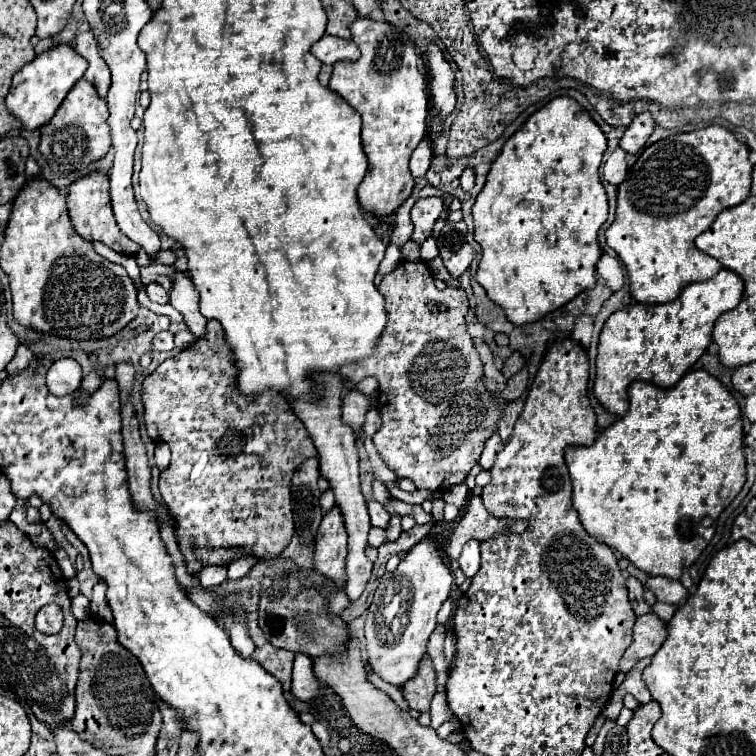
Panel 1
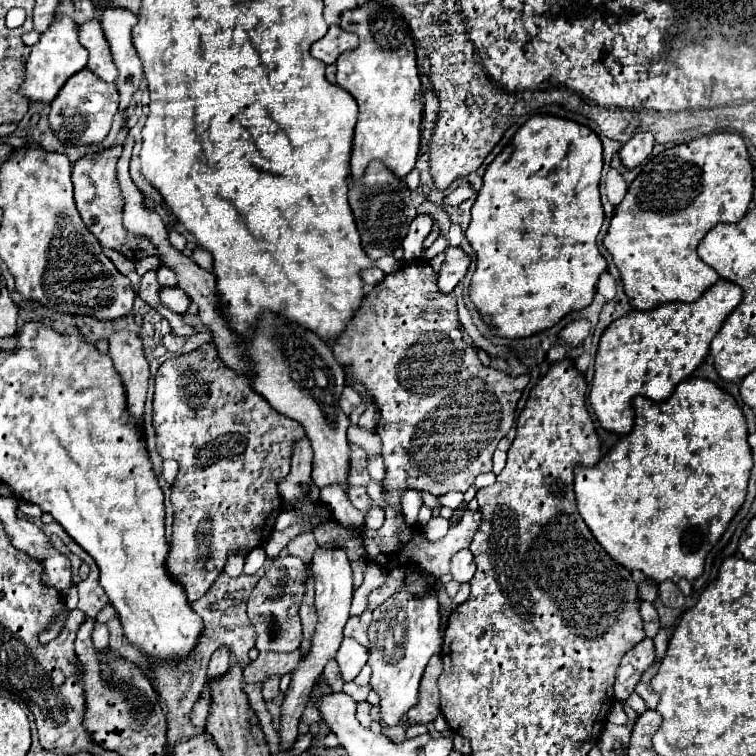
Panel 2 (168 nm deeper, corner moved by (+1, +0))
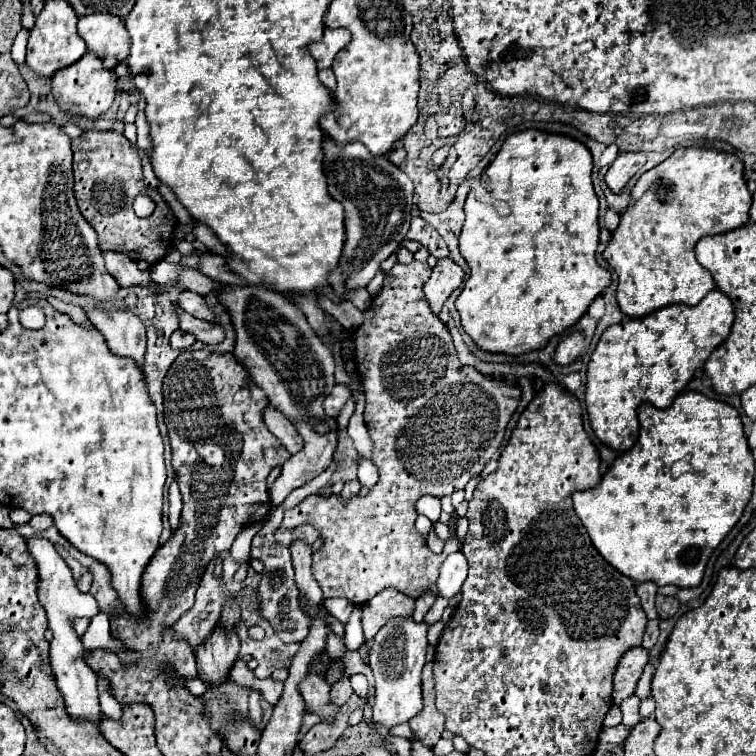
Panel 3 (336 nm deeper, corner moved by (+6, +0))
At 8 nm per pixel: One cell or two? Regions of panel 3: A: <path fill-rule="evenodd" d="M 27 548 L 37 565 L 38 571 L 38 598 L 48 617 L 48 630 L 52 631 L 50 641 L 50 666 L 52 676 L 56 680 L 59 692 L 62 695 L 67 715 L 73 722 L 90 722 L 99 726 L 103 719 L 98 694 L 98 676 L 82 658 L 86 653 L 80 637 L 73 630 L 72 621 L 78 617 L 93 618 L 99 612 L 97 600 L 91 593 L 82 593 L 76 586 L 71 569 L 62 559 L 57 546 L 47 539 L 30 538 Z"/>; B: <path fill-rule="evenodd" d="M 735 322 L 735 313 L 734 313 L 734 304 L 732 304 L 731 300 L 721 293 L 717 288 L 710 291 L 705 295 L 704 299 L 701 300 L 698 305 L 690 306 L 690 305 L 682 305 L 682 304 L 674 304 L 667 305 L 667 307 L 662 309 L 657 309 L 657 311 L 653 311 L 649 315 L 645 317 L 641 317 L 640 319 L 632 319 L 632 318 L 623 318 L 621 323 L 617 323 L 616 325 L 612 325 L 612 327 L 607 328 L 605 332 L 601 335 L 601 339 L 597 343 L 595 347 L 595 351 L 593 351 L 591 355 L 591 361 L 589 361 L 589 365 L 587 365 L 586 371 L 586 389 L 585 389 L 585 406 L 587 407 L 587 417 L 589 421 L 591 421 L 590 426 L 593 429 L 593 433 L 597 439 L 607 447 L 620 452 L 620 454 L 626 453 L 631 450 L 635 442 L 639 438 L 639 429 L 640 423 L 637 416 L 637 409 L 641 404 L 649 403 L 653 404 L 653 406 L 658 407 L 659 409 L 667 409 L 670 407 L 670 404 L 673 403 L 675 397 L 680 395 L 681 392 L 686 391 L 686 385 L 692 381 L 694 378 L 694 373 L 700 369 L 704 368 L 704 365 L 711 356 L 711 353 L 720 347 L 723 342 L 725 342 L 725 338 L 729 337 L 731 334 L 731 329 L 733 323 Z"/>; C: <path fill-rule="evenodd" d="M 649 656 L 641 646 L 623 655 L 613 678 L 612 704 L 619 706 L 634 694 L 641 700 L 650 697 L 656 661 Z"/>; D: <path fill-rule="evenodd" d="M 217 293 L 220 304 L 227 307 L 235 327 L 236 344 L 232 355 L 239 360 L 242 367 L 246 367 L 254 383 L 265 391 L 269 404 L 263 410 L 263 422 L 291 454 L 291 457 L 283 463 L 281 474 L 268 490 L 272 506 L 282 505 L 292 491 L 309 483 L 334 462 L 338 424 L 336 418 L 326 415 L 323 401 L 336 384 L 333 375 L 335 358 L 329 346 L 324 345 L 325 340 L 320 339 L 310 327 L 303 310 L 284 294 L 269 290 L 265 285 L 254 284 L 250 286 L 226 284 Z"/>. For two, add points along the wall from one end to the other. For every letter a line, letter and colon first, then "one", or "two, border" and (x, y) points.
A: one
B: one
C: two, border (650, 659), (643, 668), (636, 683), (635, 693)
D: two, border (269, 403), (283, 413), (302, 439), (303, 444), (301, 448), (291, 454)

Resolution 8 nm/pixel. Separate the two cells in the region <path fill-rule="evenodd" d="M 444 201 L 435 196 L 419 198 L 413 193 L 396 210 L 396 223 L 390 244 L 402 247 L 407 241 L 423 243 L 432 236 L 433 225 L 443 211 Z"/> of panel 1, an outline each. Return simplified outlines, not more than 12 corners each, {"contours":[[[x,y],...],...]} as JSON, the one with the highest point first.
{"contours":[[[413,193],[396,210],[390,244],[402,247],[410,240],[411,208],[417,203]],[[437,196],[418,198],[410,211],[411,241],[432,236],[444,209]]]}

